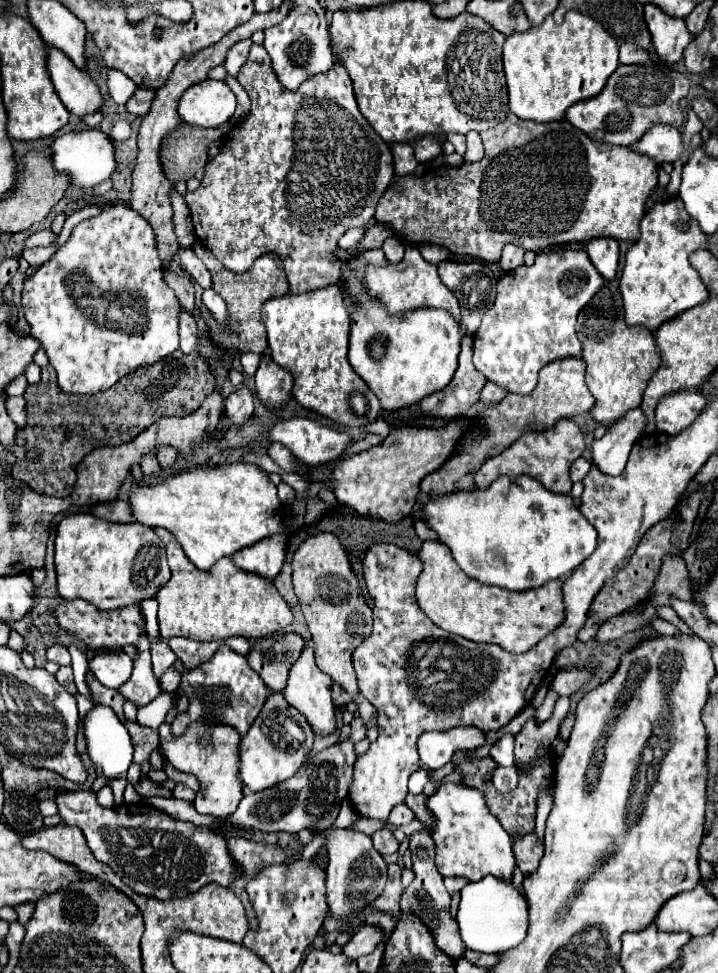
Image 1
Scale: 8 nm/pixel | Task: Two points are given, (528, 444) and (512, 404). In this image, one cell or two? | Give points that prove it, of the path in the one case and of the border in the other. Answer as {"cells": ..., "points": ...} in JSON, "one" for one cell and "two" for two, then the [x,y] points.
{"cells":"two","points":[[502,452],[516,442],[520,436],[528,432],[544,432],[544,430],[552,428]]}

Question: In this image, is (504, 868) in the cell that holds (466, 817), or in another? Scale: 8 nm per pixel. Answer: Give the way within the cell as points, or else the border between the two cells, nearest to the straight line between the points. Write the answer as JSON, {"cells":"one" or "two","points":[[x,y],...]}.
{"cells":"one","points":[[482,843]]}

